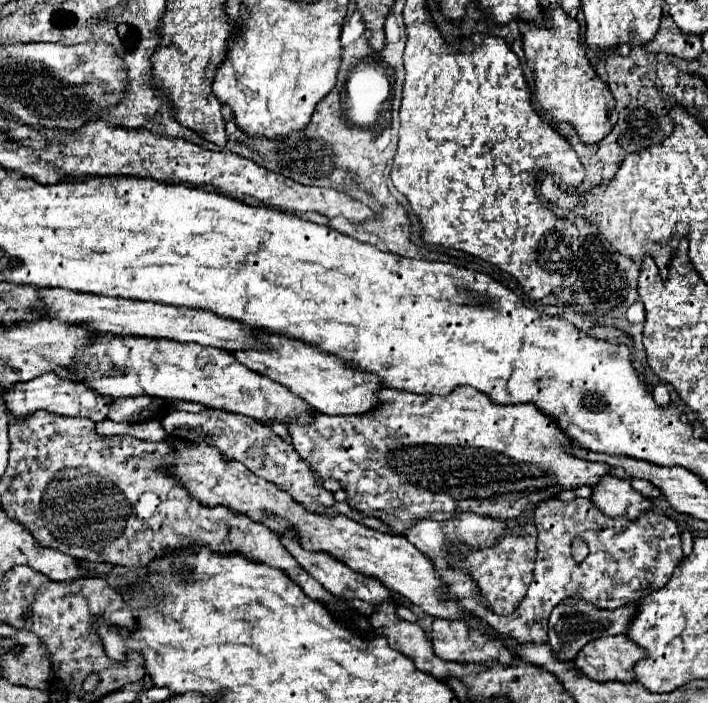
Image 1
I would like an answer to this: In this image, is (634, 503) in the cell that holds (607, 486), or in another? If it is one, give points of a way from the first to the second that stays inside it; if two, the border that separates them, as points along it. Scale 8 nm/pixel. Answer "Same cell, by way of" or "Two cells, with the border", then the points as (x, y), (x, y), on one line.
Same cell, by way of (628, 495)

